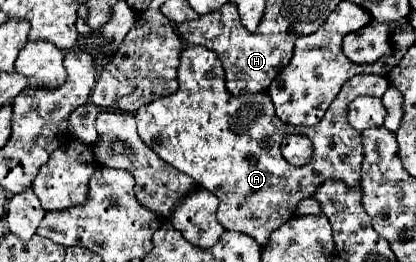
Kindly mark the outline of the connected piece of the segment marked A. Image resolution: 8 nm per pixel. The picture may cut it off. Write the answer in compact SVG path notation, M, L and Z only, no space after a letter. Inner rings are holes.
M186 47L180 53L178 91L170 97L154 99L136 111L138 133L166 163L190 175L220 199L218 223L224 229L242 231L256 239L258 245L266 245L270 233L284 223L284 215L278 213L276 203L284 201L288 207L286 215L292 215L296 203L312 197L314 187L326 181L326 177L340 177L346 185L360 183L364 159L362 139L360 133L348 125L344 113L348 113L348 105L358 95L382 97L390 83L378 75L352 77L316 127L290 127L276 117L268 93L252 95L250 103L232 103L222 75L224 69L214 51L206 47ZM286 133L306 133L314 141L310 165L294 167L282 157L280 143Z

